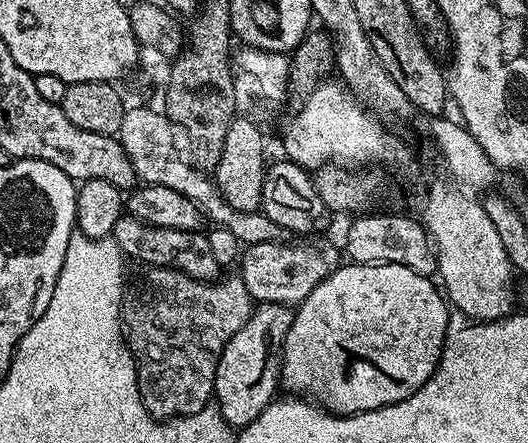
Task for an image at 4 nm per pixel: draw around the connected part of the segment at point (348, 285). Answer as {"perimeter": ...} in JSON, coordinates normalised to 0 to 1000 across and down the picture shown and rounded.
{"perimeter":[[[646,596],[644,605],[623,616],[617,630],[610,630],[610,639],[602,639],[602,648],[595,648],[595,657],[587,657],[587,666],[580,666],[576,679],[559,691],[549,747],[538,767],[538,806],[530,815],[530,856],[536,876],[540,880],[545,876],[547,889],[597,901],[612,921],[646,937],[691,932],[754,910],[794,883],[814,856],[814,847],[822,847],[822,837],[833,826],[833,804],[841,790],[841,763],[852,749],[848,707],[852,709],[850,682],[816,623],[792,612],[777,612],[777,603],[761,603],[759,598]]]}

